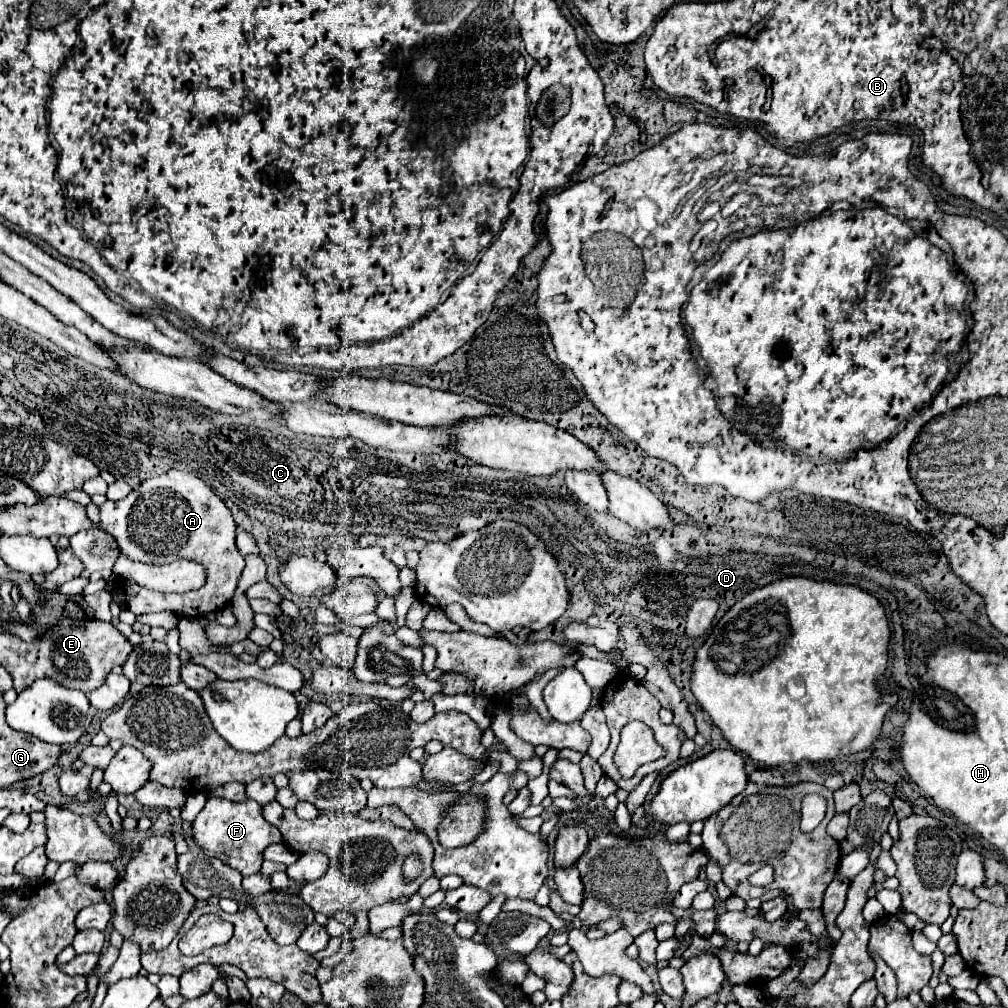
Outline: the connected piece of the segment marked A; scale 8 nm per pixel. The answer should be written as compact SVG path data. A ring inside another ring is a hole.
M168 470L158 478L142 482L124 500L108 500L106 504L102 504L100 526L118 540L122 552L126 556L132 556L132 560L168 564L172 560L178 560L180 556L188 556L190 560L200 560L206 568L204 588L184 594L158 594L148 592L146 588L136 588L136 584L120 582L116 586L118 594L114 596L120 606L128 606L134 614L170 610L178 616L202 618L226 608L226 604L230 602L238 578L244 570L244 558L238 554L238 548L234 544L236 522L226 504L198 476L180 470Z

